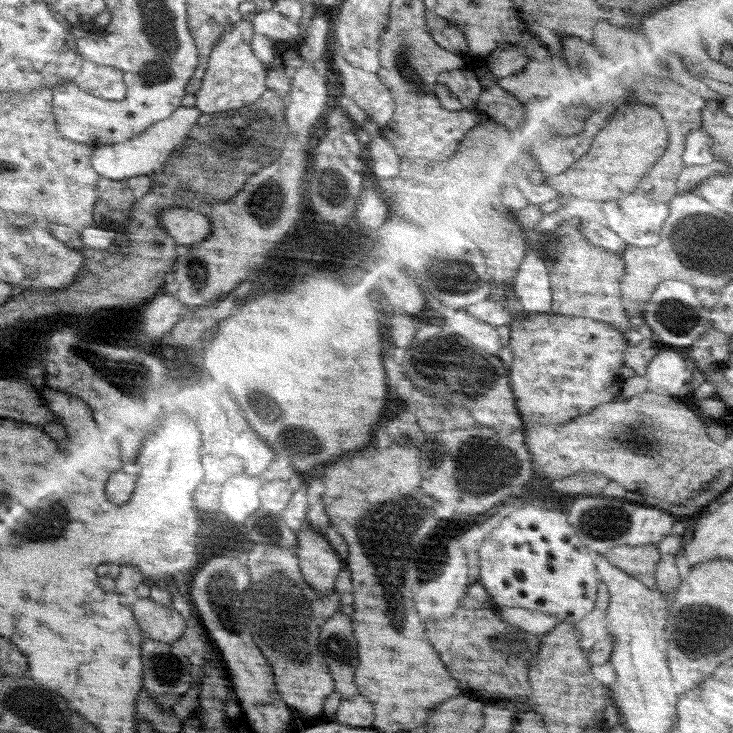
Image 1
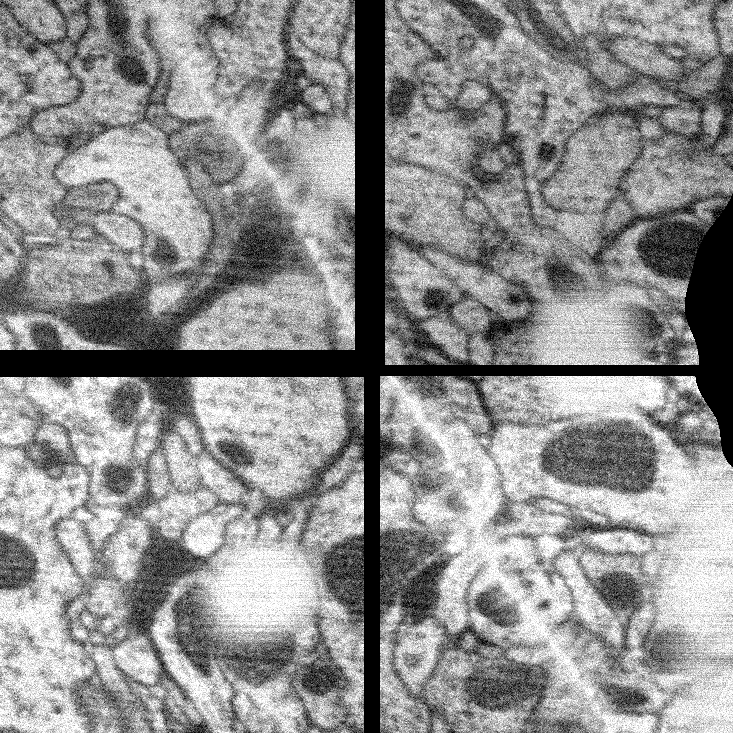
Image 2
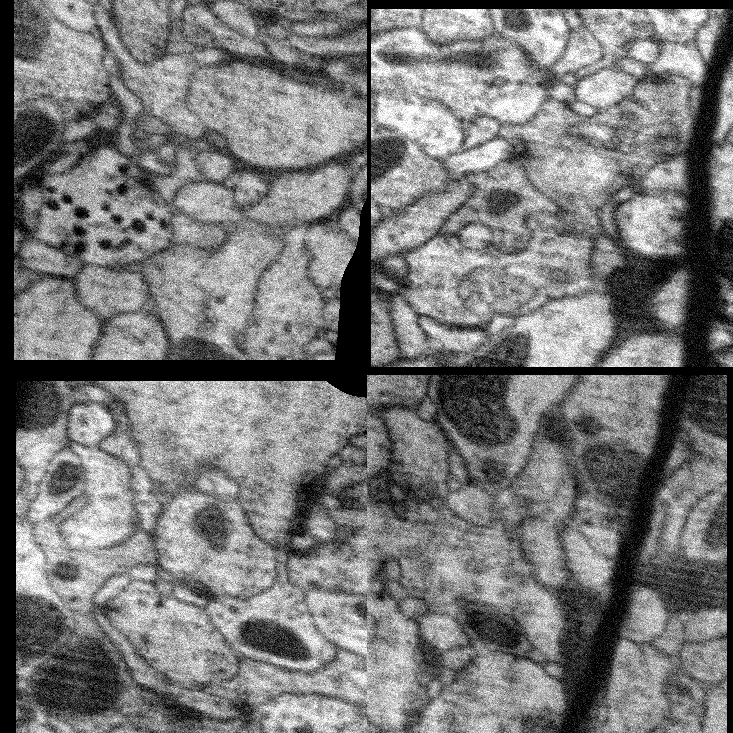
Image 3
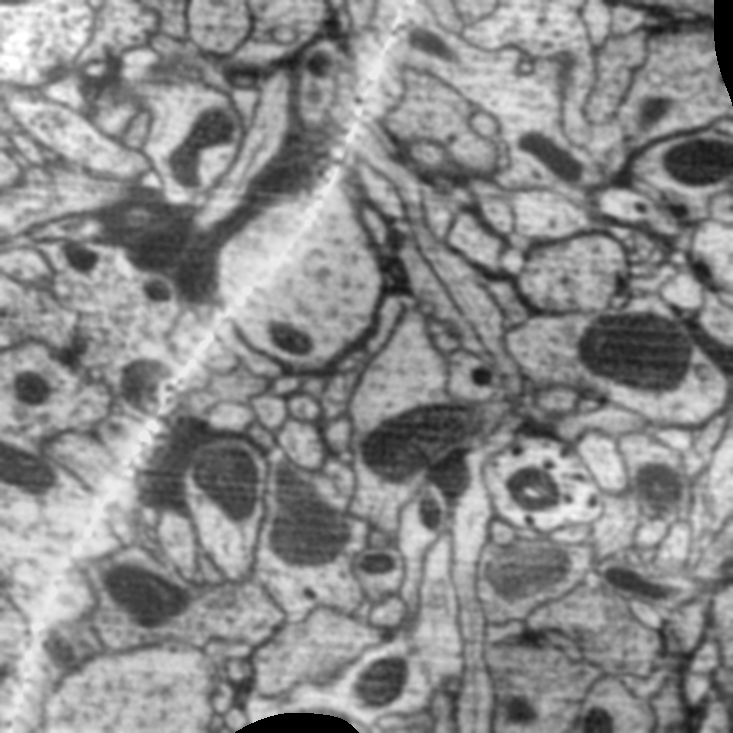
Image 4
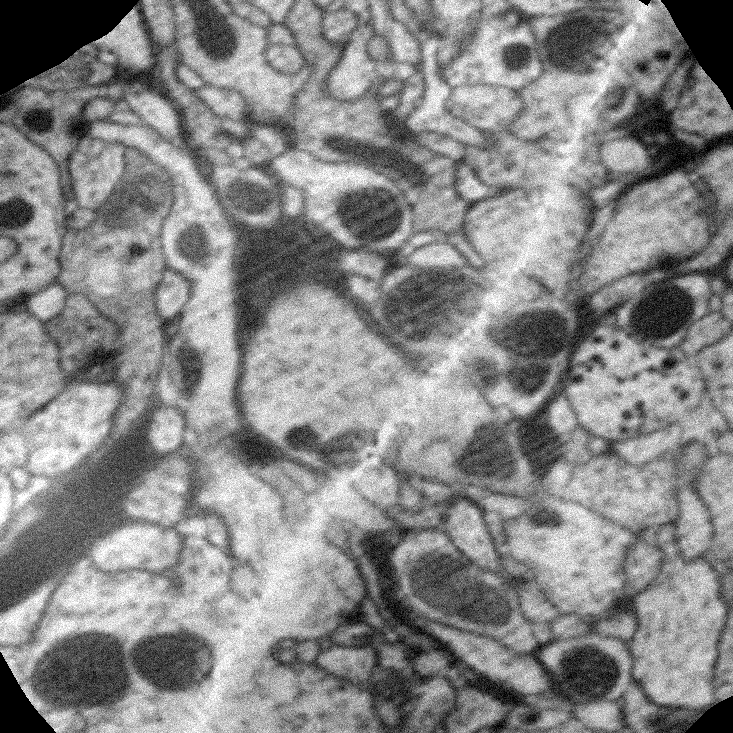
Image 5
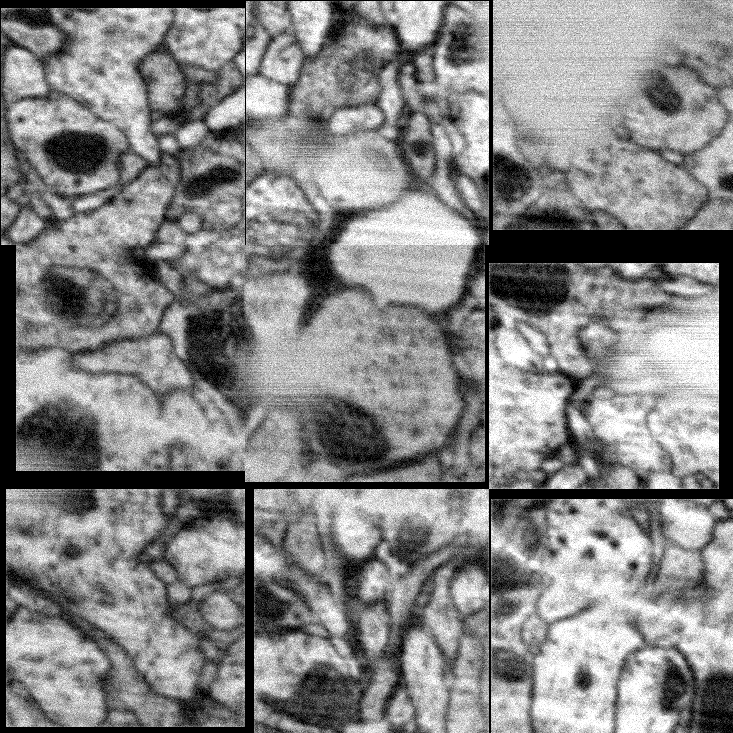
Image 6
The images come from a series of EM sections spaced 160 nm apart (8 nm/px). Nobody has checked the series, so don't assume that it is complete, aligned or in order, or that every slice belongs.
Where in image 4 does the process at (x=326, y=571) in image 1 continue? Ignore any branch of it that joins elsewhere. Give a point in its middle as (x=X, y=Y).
(x=303, y=443)

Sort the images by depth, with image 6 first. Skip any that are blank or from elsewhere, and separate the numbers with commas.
6, 3, 5, 1, 2, 4

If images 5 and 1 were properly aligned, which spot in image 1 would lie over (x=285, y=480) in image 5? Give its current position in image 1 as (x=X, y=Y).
(x=222, y=432)

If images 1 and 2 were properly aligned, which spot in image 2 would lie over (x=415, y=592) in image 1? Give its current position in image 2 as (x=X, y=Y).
(x=400, y=637)

